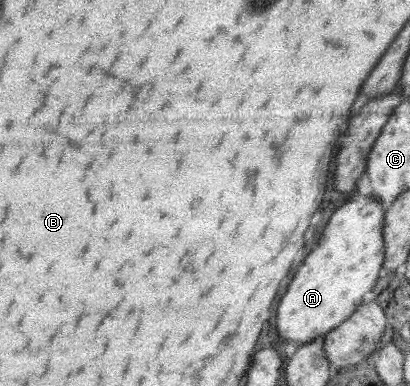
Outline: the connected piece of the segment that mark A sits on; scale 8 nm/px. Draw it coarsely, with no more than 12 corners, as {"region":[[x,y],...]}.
{"region":[[386,207],[330,215],[276,306],[298,347],[362,304],[383,266]]}

